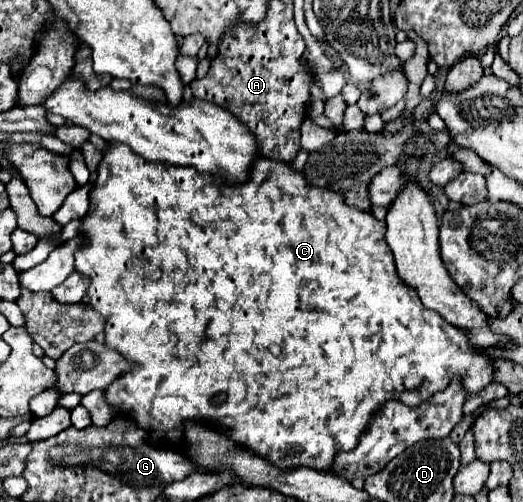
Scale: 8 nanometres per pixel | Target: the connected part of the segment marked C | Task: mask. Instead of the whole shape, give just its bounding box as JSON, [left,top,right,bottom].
[75,142,491,471]

